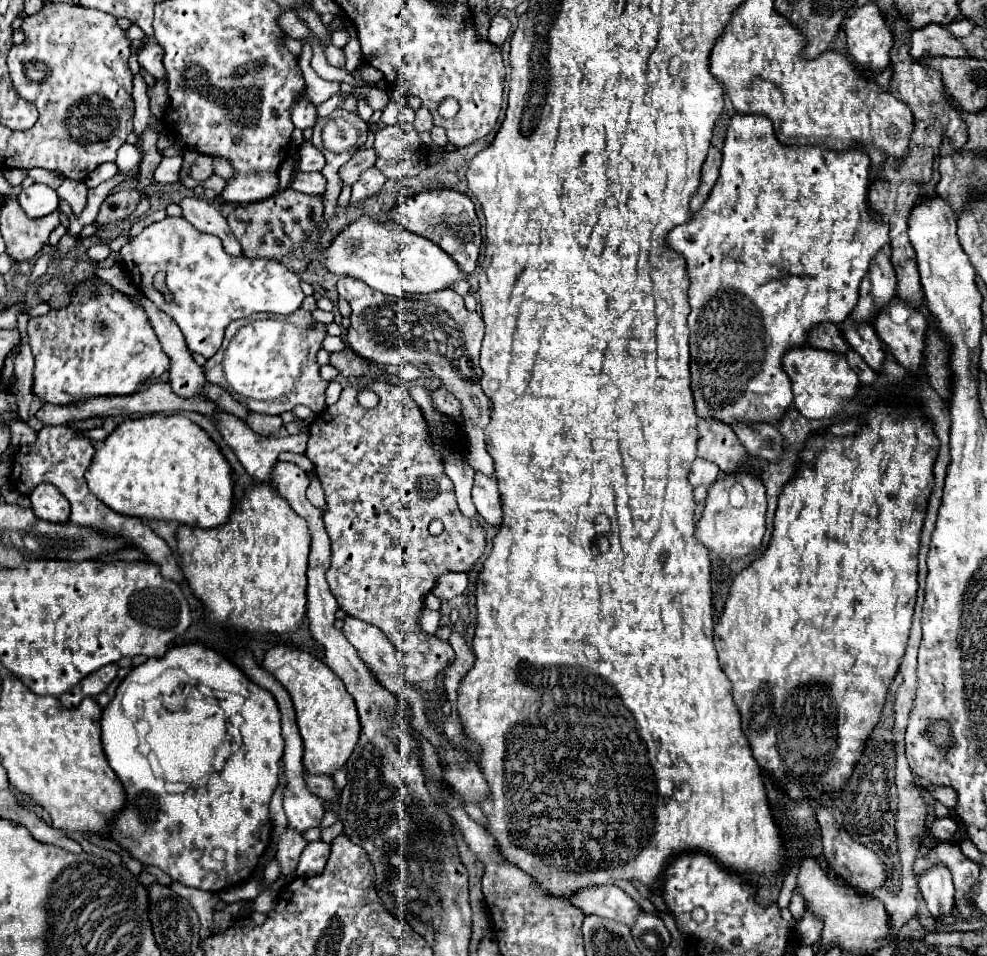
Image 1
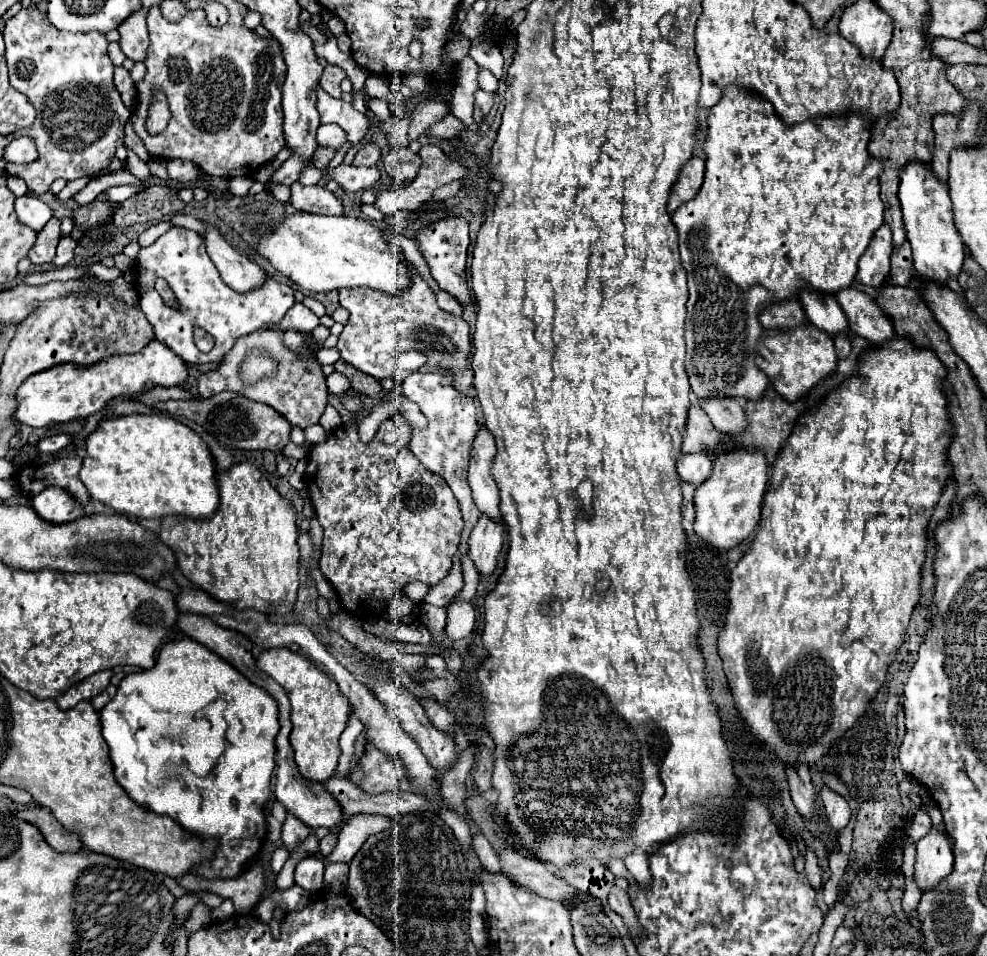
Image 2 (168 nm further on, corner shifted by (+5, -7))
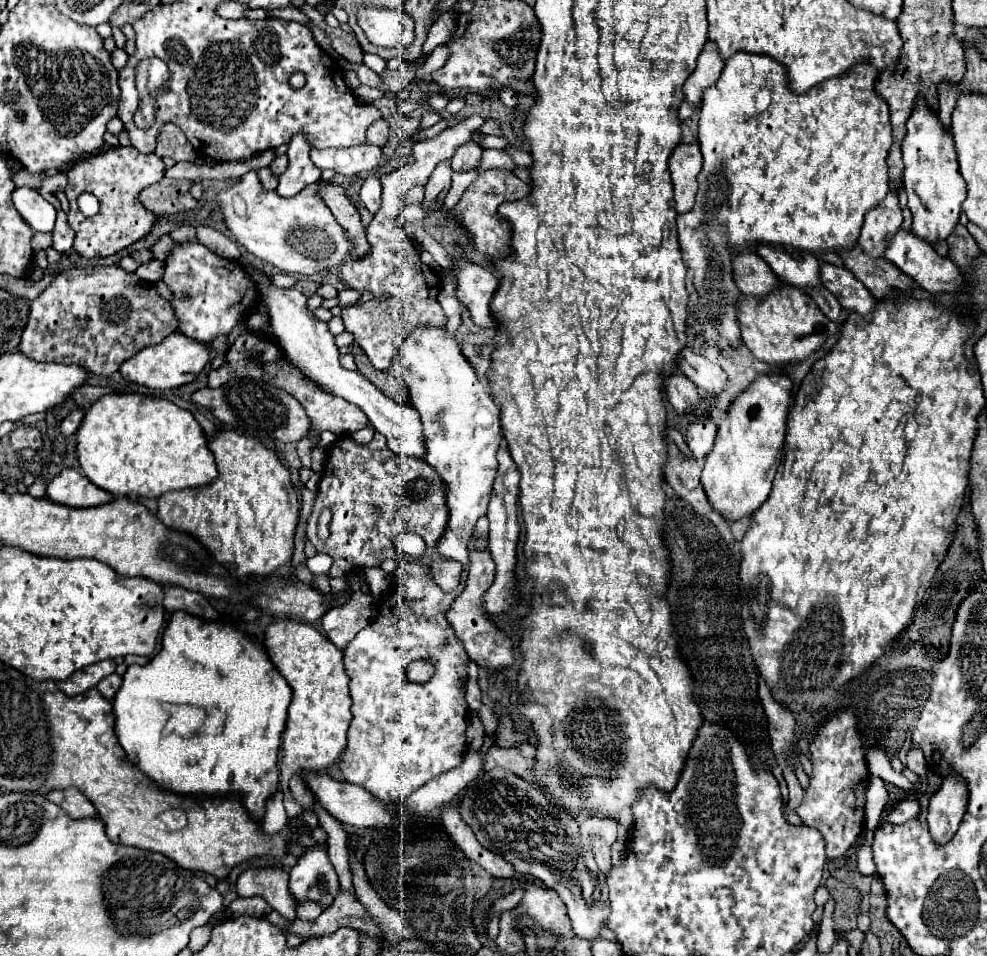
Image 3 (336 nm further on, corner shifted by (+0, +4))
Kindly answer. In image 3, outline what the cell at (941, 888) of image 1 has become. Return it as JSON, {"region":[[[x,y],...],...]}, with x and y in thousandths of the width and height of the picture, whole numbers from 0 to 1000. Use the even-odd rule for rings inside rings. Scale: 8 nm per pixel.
{"region":[[[960,810],[940,839],[940,862],[946,879],[956,883],[971,868],[981,841],[981,822],[971,810]]]}

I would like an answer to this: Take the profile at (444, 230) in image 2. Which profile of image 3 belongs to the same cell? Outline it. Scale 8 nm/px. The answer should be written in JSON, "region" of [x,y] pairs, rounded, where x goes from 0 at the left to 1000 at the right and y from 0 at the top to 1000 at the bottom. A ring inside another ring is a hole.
{"region":[[[460,270],[460,274],[464,289],[462,310],[466,318],[470,318],[476,324],[480,339],[503,345],[503,337],[496,328],[496,314],[505,303],[505,291],[496,282],[478,276],[470,270]]]}

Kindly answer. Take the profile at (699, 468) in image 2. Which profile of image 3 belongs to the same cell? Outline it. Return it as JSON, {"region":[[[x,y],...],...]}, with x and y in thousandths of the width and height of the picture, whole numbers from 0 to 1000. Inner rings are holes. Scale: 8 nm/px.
{"region":[[[717,433],[713,439],[699,441],[695,450],[695,464],[699,467],[705,481],[713,481],[715,475],[721,471],[725,458],[725,439]]]}

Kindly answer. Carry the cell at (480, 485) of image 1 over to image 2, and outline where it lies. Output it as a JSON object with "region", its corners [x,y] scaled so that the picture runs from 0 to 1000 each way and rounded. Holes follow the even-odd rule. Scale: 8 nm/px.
{"region":[[[491,539],[485,541],[477,562],[475,562],[475,583],[479,585],[487,601],[495,601],[502,595],[504,581],[508,576],[512,551]]]}

